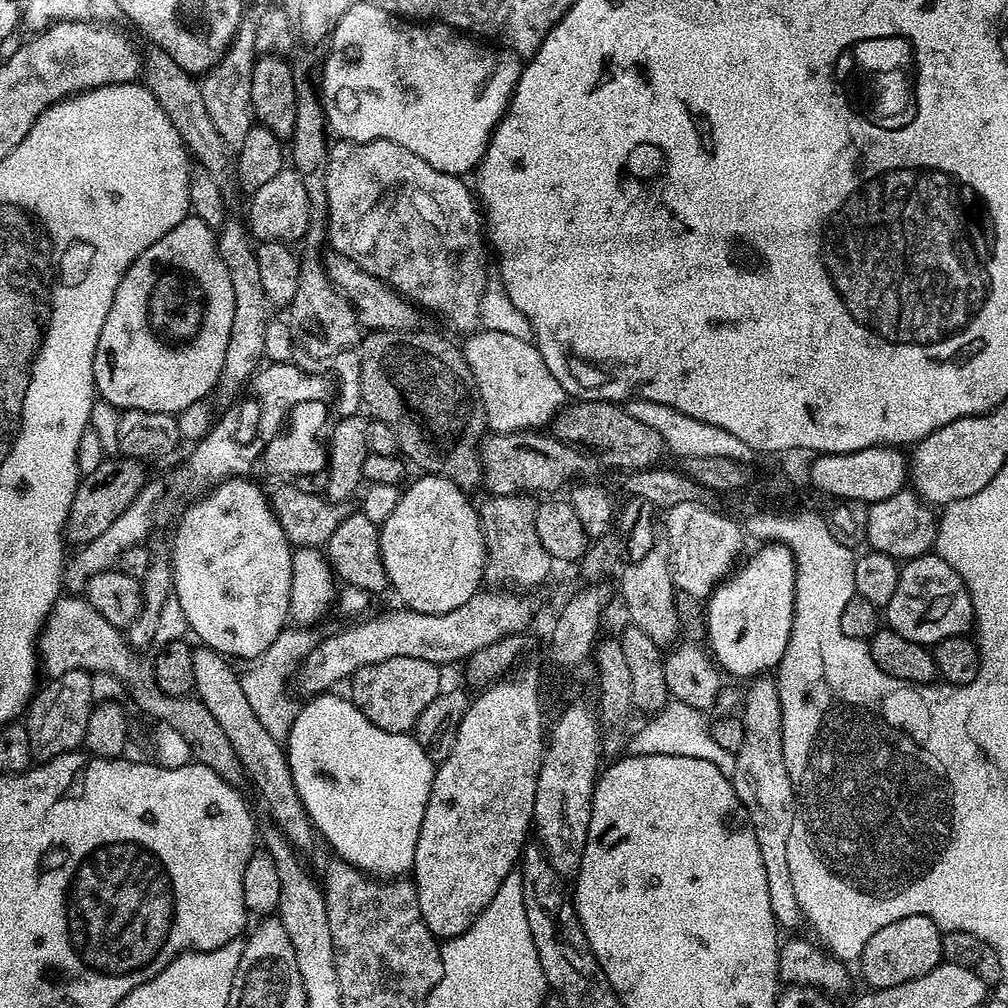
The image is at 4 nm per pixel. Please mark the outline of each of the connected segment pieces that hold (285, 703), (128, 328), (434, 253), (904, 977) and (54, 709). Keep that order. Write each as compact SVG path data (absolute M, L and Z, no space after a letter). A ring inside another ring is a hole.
M286 626L274 638L274 642L260 656L256 657L252 668L248 673L240 676L240 685L254 710L254 714L260 720L262 726L276 740L287 741L288 732L292 729L292 723L298 711L297 705L288 701L288 679L293 679L294 673L303 665L310 650L314 647L311 631L303 630L298 626ZM293 671L293 672L292 672Z
M188 215L174 230L162 234L154 246L142 250L136 261L124 271L124 277L118 282L118 290L114 294L114 302L110 302L110 314L106 314L106 322L102 322L102 334L98 334L98 346L94 354L94 378L99 399L112 404L117 410L146 410L147 412L170 412L179 414L196 400L204 400L207 392L217 387L223 363L226 362L226 348L230 341L230 330L234 321L234 291L230 282L230 271L226 268L217 248L217 233L206 222L194 215Z
M371 140L365 144L333 143L328 154L327 166L328 169L324 175L326 178L326 202L328 203L326 240L329 245L332 243L331 251L337 256L350 258L350 262L354 262L366 274L378 278L395 292L399 292L405 300L411 302L417 309L429 308L432 312L441 312L444 315L445 322L454 331L464 332L463 334L471 334L477 331L478 325L481 323L480 303L482 302L482 294L488 286L490 276L484 270L484 248L480 245L480 236L482 240L482 216L478 211L477 201L474 199L469 185L467 188L463 184L465 181L459 176L451 176L442 170L434 170L434 166L430 166L430 162L418 158L418 154L414 154L389 140Z
M907 916L898 922L890 922L890 926L882 926L878 934L874 934L866 942L866 946L860 952L858 967L864 975L864 980L869 989L880 989L890 986L897 986L902 982L918 978L926 974L927 971L934 970L942 962L944 951L944 941L942 939L942 929L939 928L928 916Z
M70 670L49 679L49 684L45 688L43 685L33 695L22 720L30 734L30 754L33 761L53 760L55 756L77 751L83 745L86 722L94 707L92 677L93 673L90 672Z

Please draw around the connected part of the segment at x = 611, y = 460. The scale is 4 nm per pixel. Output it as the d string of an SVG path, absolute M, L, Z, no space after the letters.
M587 399L569 403L556 415L554 435L562 443L592 452L602 463L622 468L624 472L653 467L666 452L662 436L650 426L643 425L615 401Z

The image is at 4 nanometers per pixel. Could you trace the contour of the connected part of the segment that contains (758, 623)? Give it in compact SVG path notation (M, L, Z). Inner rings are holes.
M771 542L760 548L744 566L739 565L717 585L705 607L706 640L713 659L725 673L747 678L779 665L792 633L796 595L792 552L784 544Z

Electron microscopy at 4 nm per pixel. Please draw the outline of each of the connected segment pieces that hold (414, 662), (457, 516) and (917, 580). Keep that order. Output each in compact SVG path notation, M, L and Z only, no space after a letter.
M409 656L374 662L374 666L362 666L362 670L350 677L350 699L362 714L366 714L366 718L370 718L370 722L374 722L374 726L378 726L378 730L411 733L422 710L426 710L442 690L440 672L437 665Z
M424 474L419 478L403 489L394 514L379 525L380 553L391 591L396 591L407 607L414 612L446 614L481 591L486 553L480 513L477 505L464 497L465 489L446 477Z
M935 554L916 556L900 569L894 598L886 609L886 624L910 642L934 646L946 638L965 635L973 627L972 599L962 578L943 558Z

